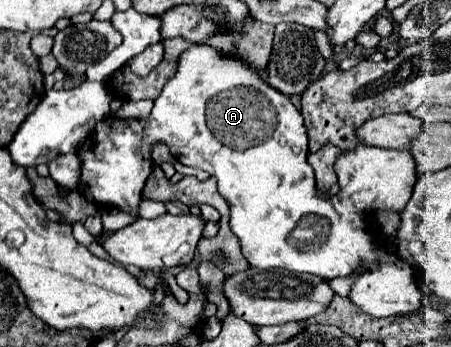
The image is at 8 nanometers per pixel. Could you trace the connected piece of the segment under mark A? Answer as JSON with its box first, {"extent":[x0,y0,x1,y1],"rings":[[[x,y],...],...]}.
{"extent":[76,45,422,317],"rings":[[[192,45],[182,53],[178,73],[164,85],[148,119],[112,119],[110,125],[108,119],[104,119],[96,125],[94,133],[84,141],[84,149],[80,145],[76,151],[82,171],[78,185],[80,193],[90,201],[120,207],[136,217],[138,203],[142,201],[140,193],[152,172],[150,153],[156,143],[168,145],[170,153],[180,163],[198,167],[218,179],[220,195],[230,203],[230,229],[240,239],[242,255],[252,267],[264,271],[286,269],[290,273],[310,273],[320,279],[358,273],[350,289],[350,299],[372,317],[408,315],[422,307],[422,293],[414,283],[412,265],[402,261],[392,251],[390,243],[374,237],[368,221],[374,213],[388,211],[388,201],[392,201],[392,211],[402,211],[412,197],[412,185],[416,185],[418,173],[408,151],[366,145],[344,151],[334,163],[340,191],[336,195],[318,193],[314,171],[306,163],[308,135],[304,133],[300,111],[286,95],[264,83],[254,69],[248,69],[242,61],[224,57],[208,45]]]}

